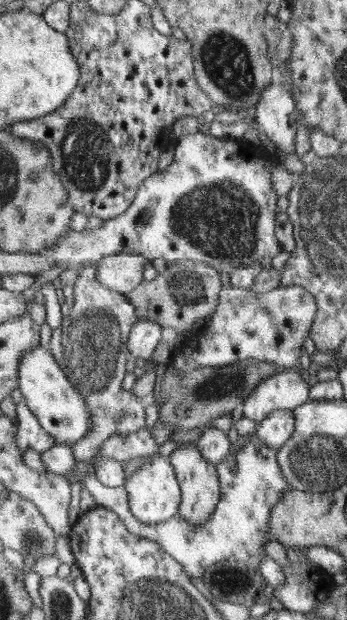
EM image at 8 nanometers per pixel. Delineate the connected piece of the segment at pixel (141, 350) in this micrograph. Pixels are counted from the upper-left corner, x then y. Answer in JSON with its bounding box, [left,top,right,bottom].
[128,320,163,369]

